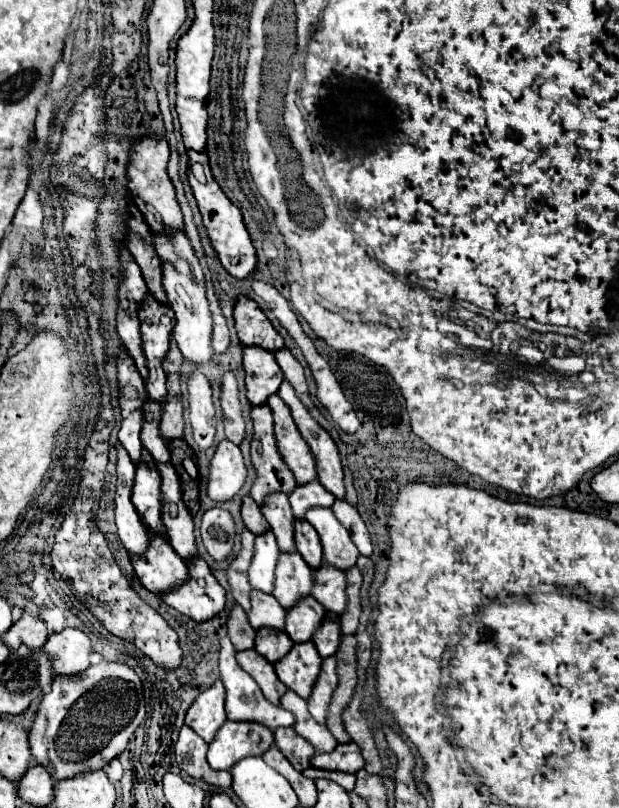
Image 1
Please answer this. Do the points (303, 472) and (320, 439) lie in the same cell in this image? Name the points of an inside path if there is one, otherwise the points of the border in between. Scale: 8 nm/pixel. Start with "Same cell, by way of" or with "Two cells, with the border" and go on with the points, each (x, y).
Two cells, with the border (278, 393), (278, 396), (290, 409), (292, 418), (296, 423), (296, 428), (298, 428), (302, 438), (310, 447), (316, 465), (317, 479)

